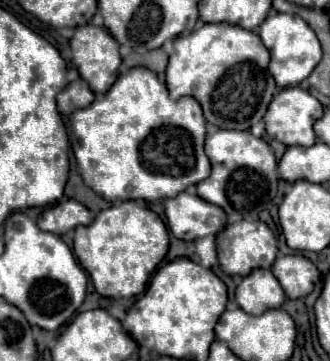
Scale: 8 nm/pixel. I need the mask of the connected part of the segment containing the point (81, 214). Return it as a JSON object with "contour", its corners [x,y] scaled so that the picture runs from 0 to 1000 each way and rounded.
{"contour":[[[200,551],[139,579],[115,607],[115,629],[170,651],[194,651],[212,634],[236,623],[273,623],[279,612],[285,596],[248,562],[236,562],[230,551]]]}

